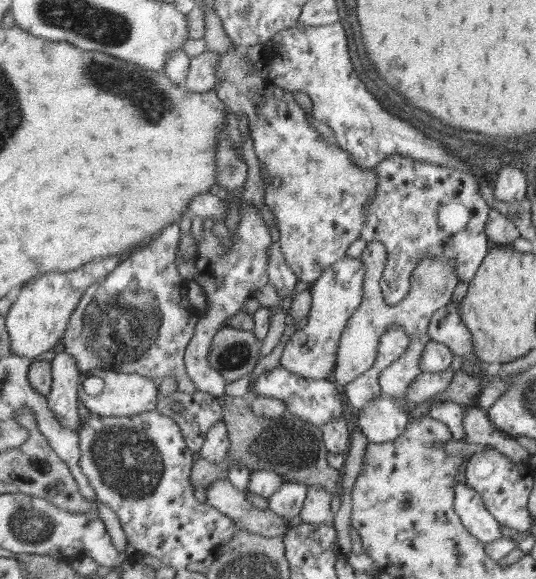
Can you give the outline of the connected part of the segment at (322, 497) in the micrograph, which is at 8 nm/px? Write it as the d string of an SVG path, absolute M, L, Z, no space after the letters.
M321 485L309 486L308 495L300 515L302 521L318 525L321 523L334 525L332 497L333 494Z

